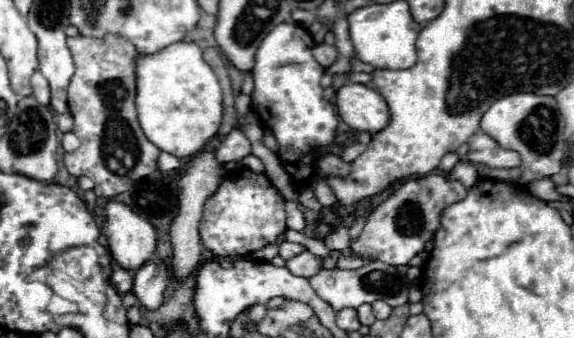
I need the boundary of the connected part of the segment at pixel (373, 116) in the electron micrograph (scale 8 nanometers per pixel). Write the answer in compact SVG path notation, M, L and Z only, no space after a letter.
M343 85L337 91L337 111L355 131L379 133L389 123L389 107L385 99L367 85Z

